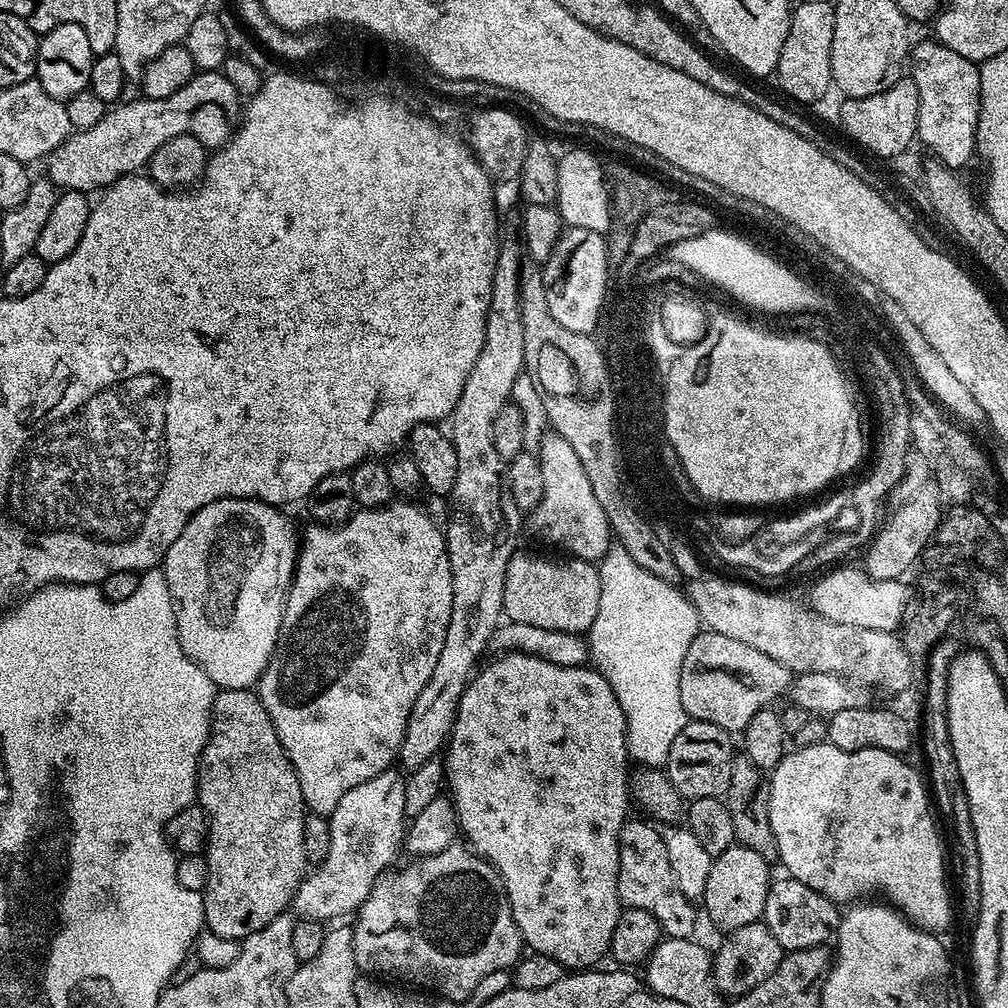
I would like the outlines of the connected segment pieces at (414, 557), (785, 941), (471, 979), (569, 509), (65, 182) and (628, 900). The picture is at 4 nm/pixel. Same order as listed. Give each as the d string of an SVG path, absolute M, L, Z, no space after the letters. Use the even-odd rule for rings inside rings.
M400 498L383 508L357 510L339 526L329 526L323 522L312 522L309 525L302 532L302 543L298 548L296 574L292 578L291 588L288 589L280 643L258 681L258 695L262 706L266 706L274 722L285 754L298 774L305 805L313 813L330 814L338 806L342 794L354 790L354 786L362 786L362 782L370 782L370 778L389 771L397 763L406 734L406 722L410 718L414 702L418 694L422 694L422 686L430 682L430 674L434 674L434 666L438 666L438 654L442 654L444 649L444 632L450 626L452 617L454 586L445 533L441 525L439 528L432 521L431 514L423 512L416 502Z
M791 878L783 879L773 879L768 885L762 923L774 934L785 953L825 947L840 927L841 909L830 898L818 894L818 890L810 890L810 886Z
M460 842L451 844L450 847L442 850L438 854L421 856L408 863L412 864L406 865L401 872L392 870L381 876L378 883L370 890L370 894L366 898L364 905L355 913L354 921L356 920L356 924L354 923L354 927L352 928L354 962L361 973L371 974L376 978L387 978L392 982L403 982L408 986L419 986L421 989L431 990L433 993L439 994L445 1000L463 1002L467 996L469 998L473 995L475 987L484 978L489 977L495 971L511 969L521 959L522 951L520 952L520 948L522 949L522 941L520 931L514 920L514 914L510 910L510 902L504 889L504 882L489 860L485 860L484 857L476 855L471 847L465 846Z
M550 434L540 440L538 459L545 489L538 506L530 512L533 530L546 543L565 548L569 557L589 562L603 560L609 548L613 547L614 535L598 498L594 498L590 478L586 478L586 470L574 446L560 435Z
M220 70L197 71L190 82L182 86L182 90L174 90L170 98L139 99L129 104L117 103L109 107L101 121L92 128L73 131L46 157L47 179L57 189L92 194L95 188L103 190L123 176L147 169L152 155L177 136L189 136L208 150L222 148L234 131L234 124L228 121L224 112L232 112L236 107L239 109L242 104L238 90L234 90Z
M636 818L629 819L622 833L618 890L621 905L641 908L654 914L665 937L686 940L693 935L697 905L688 900L682 890L678 890L674 870L670 870L670 858L666 858L664 836L658 829L651 828Z

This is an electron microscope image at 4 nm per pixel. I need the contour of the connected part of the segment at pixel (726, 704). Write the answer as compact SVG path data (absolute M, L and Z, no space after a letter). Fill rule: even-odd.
M704 630L696 637L684 659L680 679L682 706L684 713L693 720L710 722L726 729L730 734L740 734L743 733L746 722L750 722L750 718L754 718L758 710L769 707L776 702L772 700L789 691L793 679L793 673L786 666L774 662L770 654L762 654L762 650L754 650L754 646L746 646L735 638L726 638L726 634Z

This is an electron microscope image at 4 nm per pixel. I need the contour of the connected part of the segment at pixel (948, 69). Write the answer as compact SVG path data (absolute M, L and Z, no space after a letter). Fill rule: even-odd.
M929 38L910 52L910 79L918 86L919 143L929 148L946 167L961 170L976 156L976 123L980 113L980 69L973 61L954 54L946 45Z

